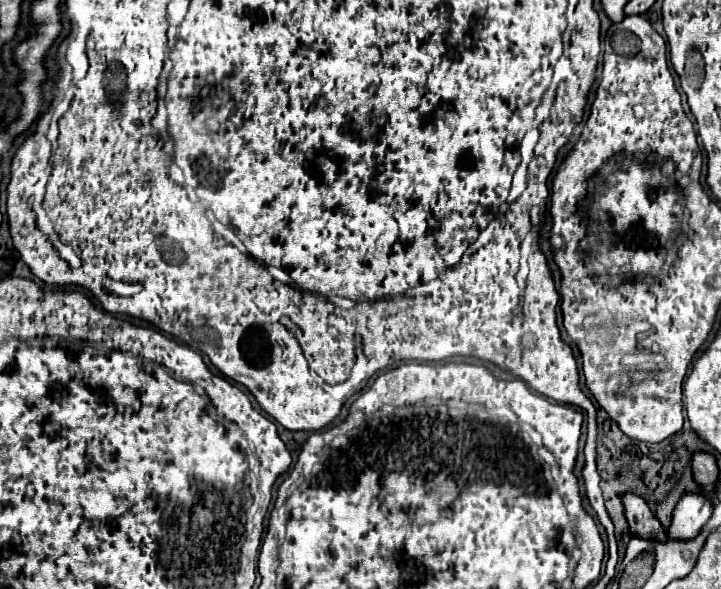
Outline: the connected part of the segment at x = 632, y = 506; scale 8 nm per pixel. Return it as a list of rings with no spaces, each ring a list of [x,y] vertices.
[[[625,494],[625,516],[629,522],[629,530],[635,532],[635,536],[647,536],[647,540],[665,540],[665,530],[661,522],[655,518],[649,504],[639,498],[637,494]]]

